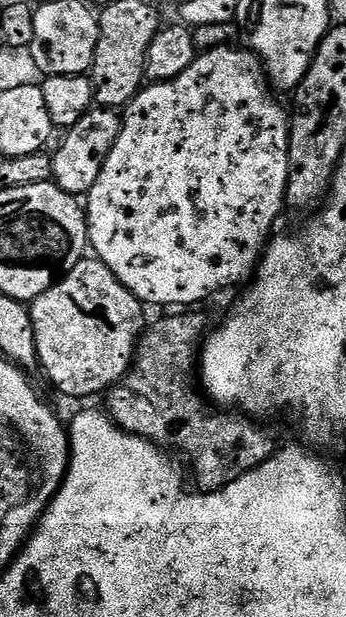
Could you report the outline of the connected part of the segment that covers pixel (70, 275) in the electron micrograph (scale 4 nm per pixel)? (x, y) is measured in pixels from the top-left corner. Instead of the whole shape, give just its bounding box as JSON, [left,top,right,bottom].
[28,257,146,399]

